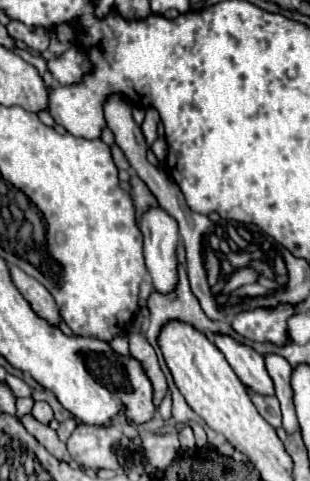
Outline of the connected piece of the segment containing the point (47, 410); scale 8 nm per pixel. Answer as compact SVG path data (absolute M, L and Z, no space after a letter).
M36 402L34 408L32 408L32 416L42 422L42 424L48 424L52 420L52 408L46 404L46 402Z

